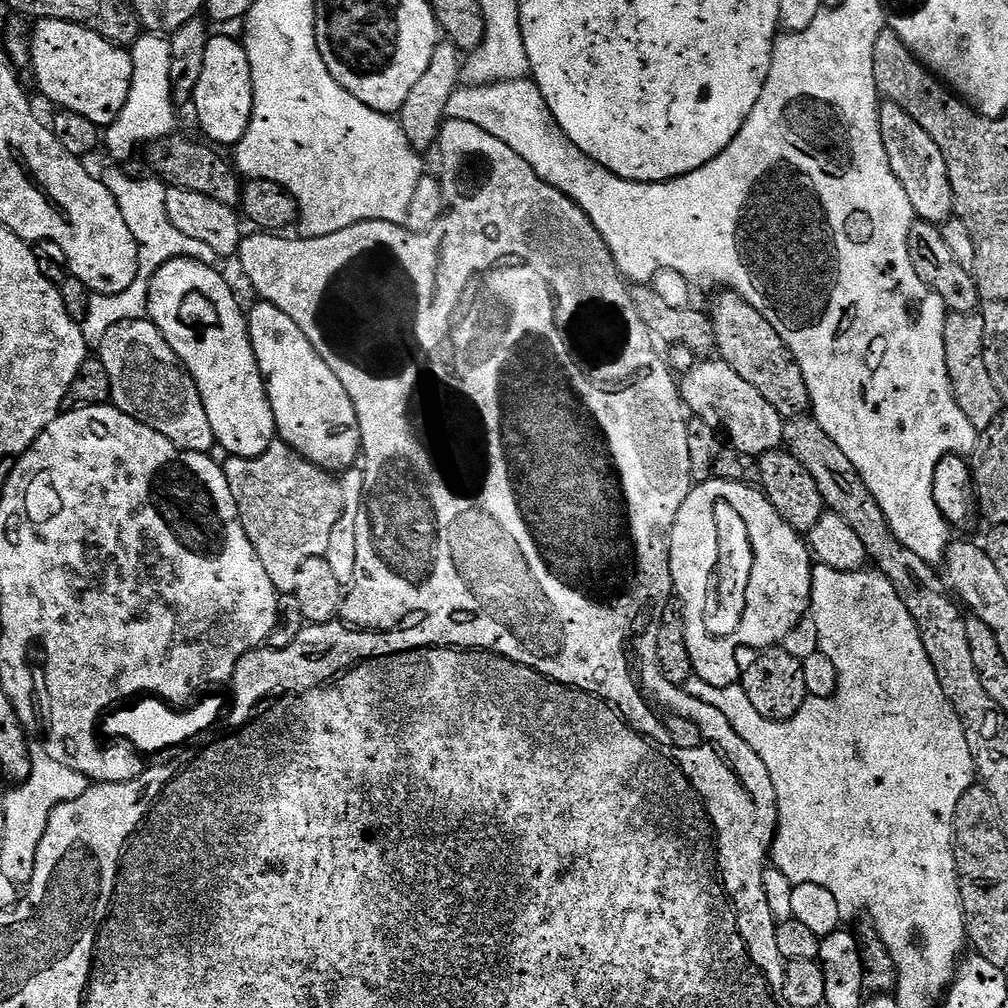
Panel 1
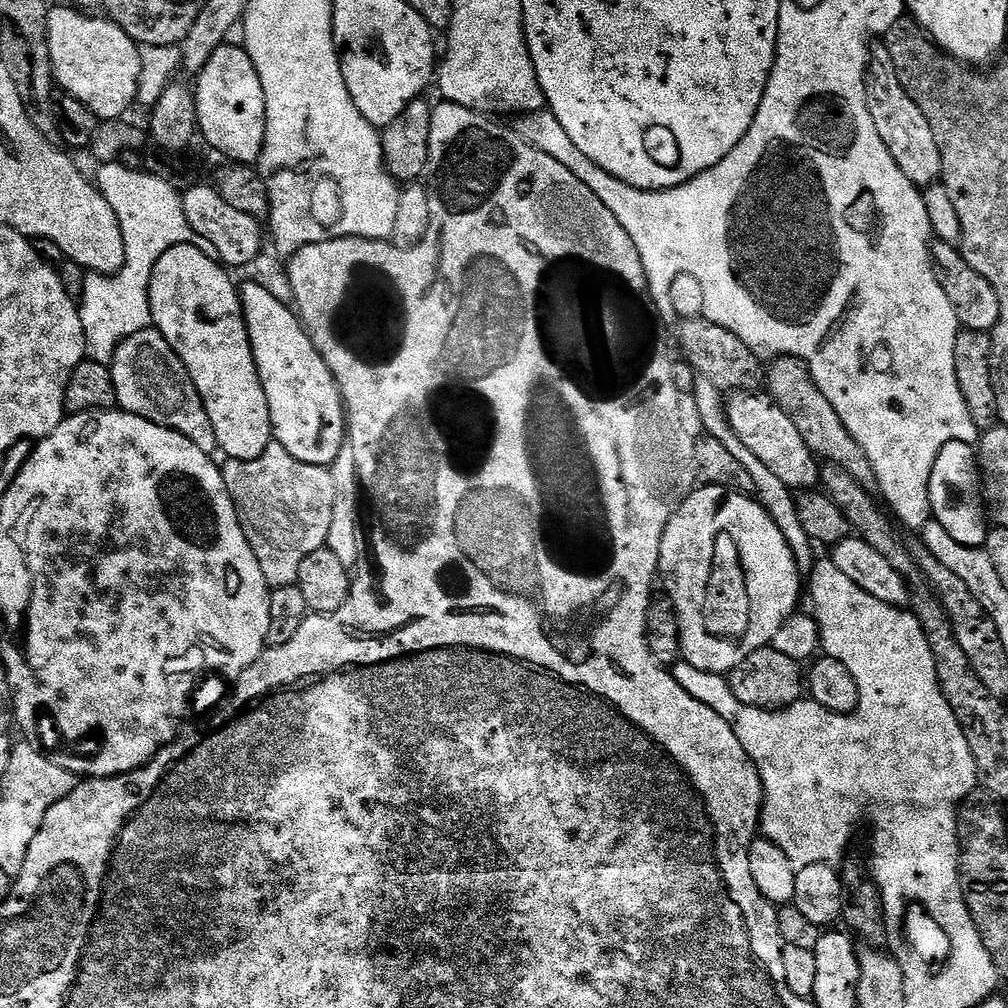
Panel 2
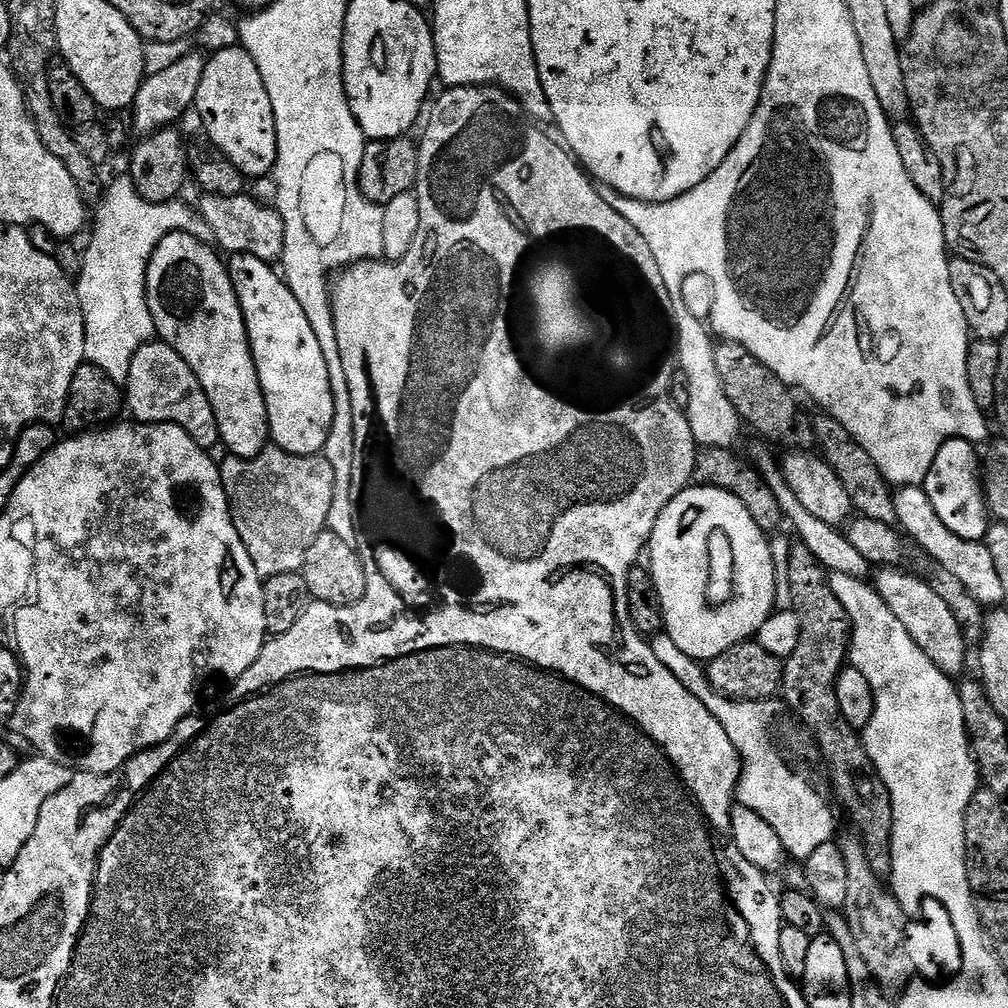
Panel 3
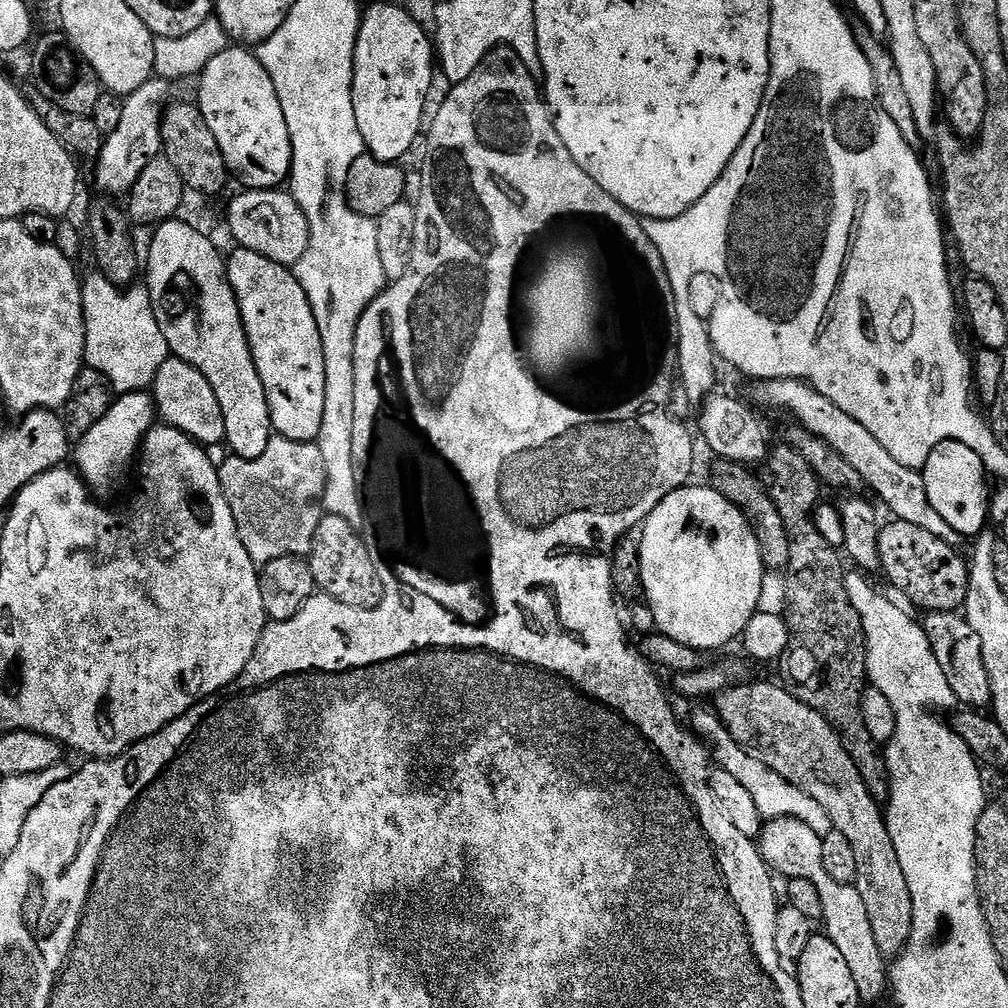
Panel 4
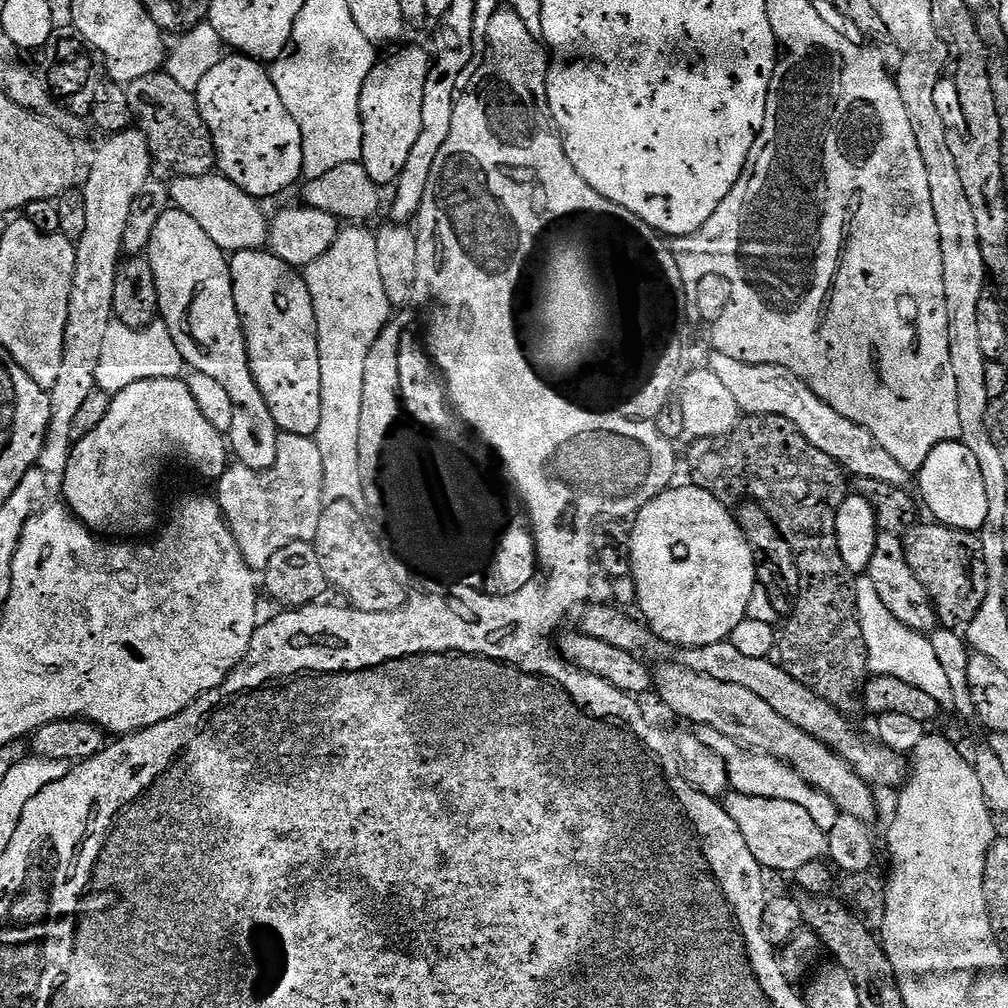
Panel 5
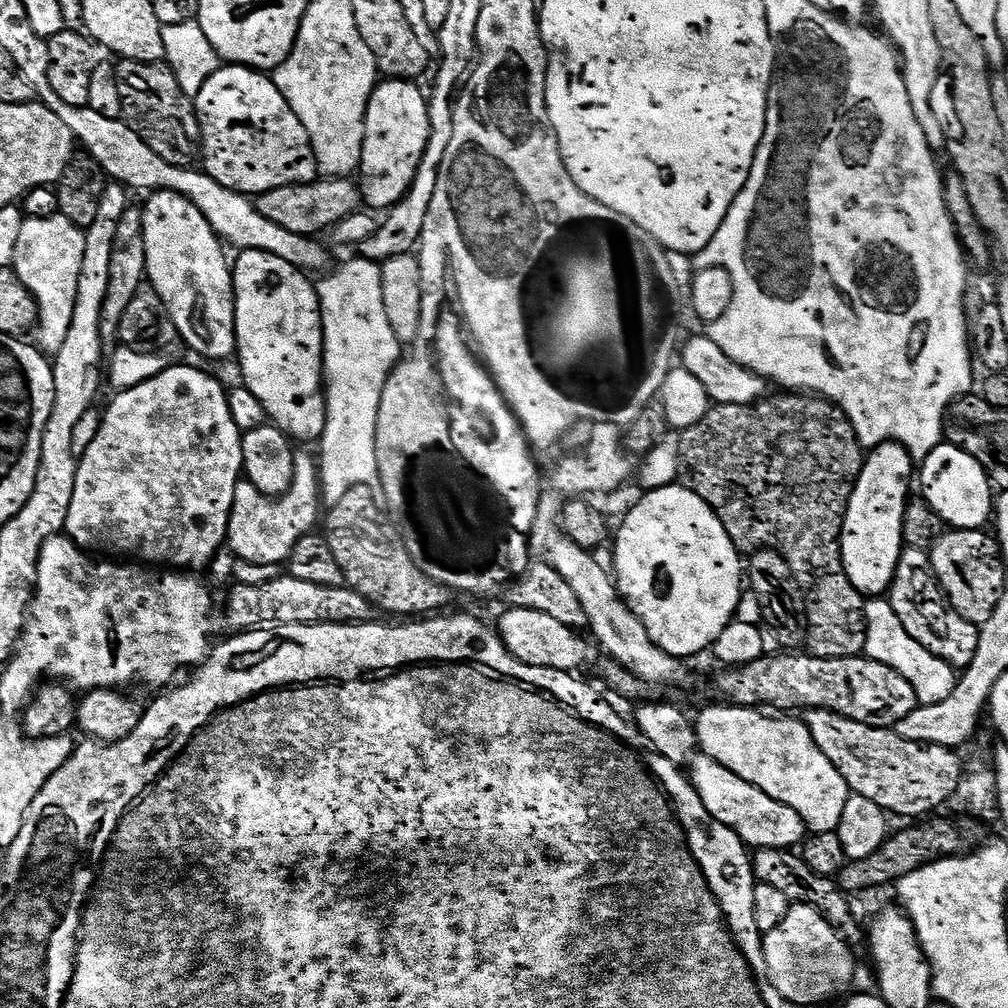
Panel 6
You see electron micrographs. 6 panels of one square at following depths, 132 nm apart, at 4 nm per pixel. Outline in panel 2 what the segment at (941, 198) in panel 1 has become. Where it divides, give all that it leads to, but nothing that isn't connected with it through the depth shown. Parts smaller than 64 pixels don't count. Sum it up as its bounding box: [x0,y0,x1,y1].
[864,42,941,186]

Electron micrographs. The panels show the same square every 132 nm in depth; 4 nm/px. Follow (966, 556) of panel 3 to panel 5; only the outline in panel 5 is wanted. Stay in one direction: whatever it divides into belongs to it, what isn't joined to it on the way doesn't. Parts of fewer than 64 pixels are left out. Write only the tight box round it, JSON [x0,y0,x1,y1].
[706,351,910,488]

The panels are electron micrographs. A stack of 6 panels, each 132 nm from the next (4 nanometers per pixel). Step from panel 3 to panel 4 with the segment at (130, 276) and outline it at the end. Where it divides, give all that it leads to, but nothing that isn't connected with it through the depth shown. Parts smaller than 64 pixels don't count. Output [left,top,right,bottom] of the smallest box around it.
[83,272,170,395]

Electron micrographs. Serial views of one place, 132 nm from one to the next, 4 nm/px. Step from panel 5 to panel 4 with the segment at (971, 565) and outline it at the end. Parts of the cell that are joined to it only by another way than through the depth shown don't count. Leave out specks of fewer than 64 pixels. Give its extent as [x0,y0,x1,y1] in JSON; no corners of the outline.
[880,519,969,613]

